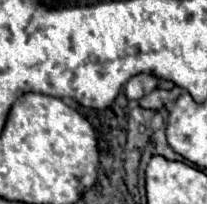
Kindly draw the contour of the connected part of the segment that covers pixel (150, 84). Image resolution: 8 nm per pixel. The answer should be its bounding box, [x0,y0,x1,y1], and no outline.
[124,74,158,100]

